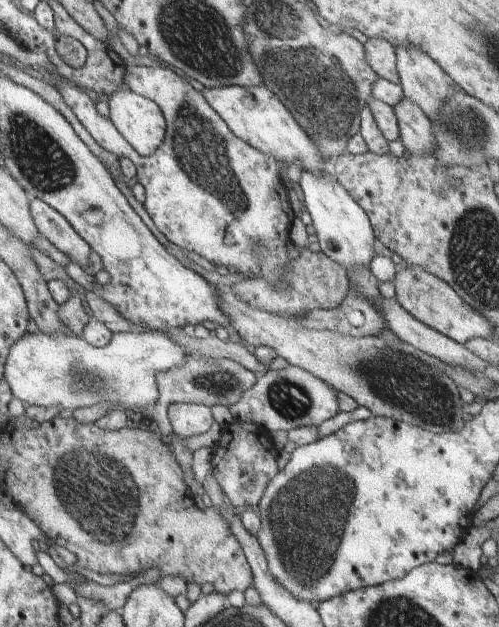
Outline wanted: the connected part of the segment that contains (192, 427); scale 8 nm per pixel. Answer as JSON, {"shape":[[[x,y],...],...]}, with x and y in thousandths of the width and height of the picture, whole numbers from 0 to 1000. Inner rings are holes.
{"shape":[[[343,643],[335,662],[341,687],[371,700],[415,689],[427,676],[421,649],[395,643]]]}

